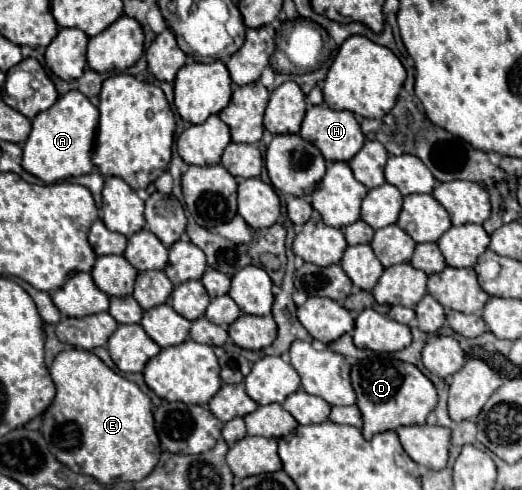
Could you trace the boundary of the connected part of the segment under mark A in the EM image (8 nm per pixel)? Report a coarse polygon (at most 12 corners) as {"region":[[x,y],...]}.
{"region":[[69,91],[33,119],[23,169],[91,173],[99,109]]}

